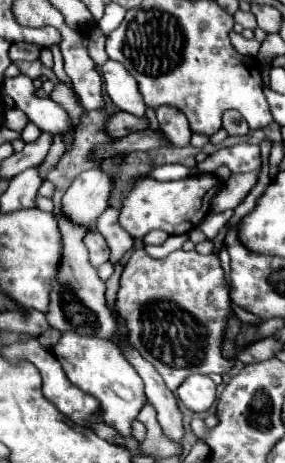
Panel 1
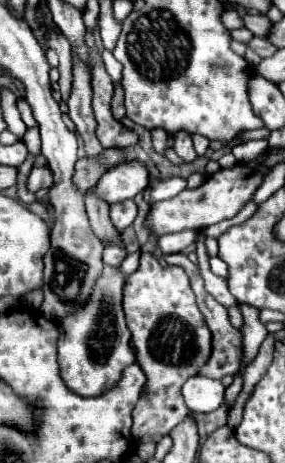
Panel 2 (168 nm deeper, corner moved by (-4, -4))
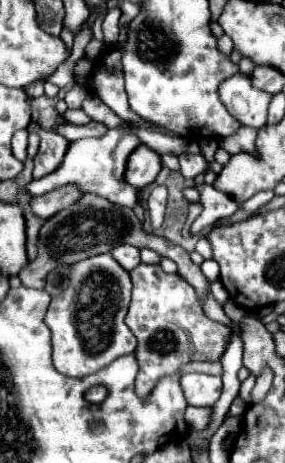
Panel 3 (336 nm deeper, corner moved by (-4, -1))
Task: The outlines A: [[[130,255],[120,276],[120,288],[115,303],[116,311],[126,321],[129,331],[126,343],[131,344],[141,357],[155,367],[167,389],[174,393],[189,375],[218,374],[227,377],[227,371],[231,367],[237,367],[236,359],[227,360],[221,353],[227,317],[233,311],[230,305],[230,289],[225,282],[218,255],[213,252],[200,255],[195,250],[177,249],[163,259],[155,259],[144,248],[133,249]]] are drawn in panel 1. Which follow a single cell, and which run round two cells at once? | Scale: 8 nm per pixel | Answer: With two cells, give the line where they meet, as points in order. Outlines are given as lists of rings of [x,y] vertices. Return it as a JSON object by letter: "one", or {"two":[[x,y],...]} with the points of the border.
{"A":"one"}

